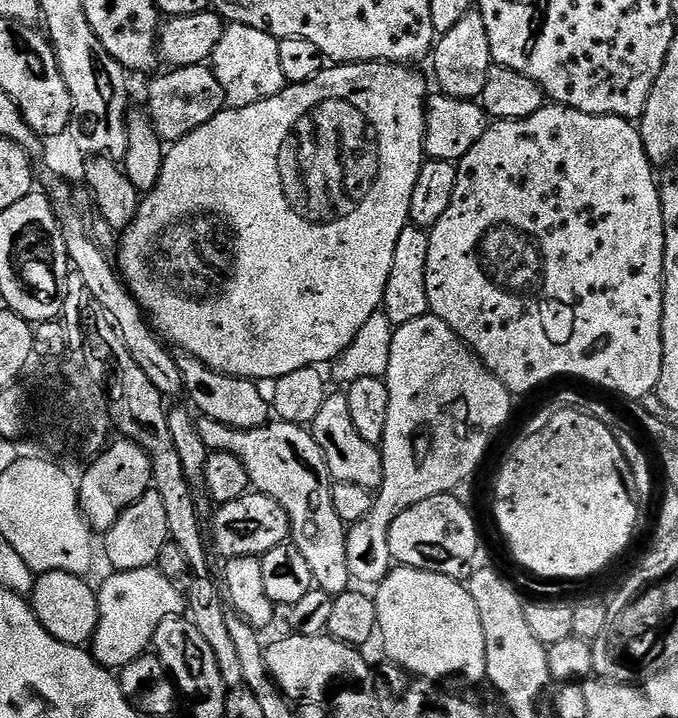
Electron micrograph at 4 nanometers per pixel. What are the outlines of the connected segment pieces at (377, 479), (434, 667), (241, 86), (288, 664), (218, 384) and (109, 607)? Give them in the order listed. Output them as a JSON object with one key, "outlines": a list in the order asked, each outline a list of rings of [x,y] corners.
{"outlines":[[[[330,394],[326,397],[322,402],[322,410],[318,410],[318,418],[314,418],[314,422],[310,425],[310,431],[326,458],[326,466],[333,481],[362,486],[369,490],[379,489],[384,477],[384,458],[381,449],[375,444],[366,442],[366,438],[362,438],[362,434],[354,430],[347,395]]],[[[396,566],[383,582],[375,585],[374,599],[378,640],[384,643],[384,652],[388,655],[385,657],[391,663],[413,676],[433,682],[465,680],[468,684],[476,684],[487,677],[486,634],[482,634],[482,618],[478,618],[478,606],[474,606],[474,598],[470,598],[461,581],[426,570]]],[[[241,24],[227,25],[210,61],[210,67],[218,78],[225,105],[241,108],[254,102],[274,97],[287,87],[287,80],[279,61],[280,41],[265,31]]],[[[288,634],[285,637],[285,640],[276,640],[272,645],[269,643],[264,657],[277,689],[289,701],[320,702],[325,699],[324,695],[327,697],[337,686],[347,685],[344,684],[347,680],[364,680],[367,676],[369,679],[370,668],[368,672],[368,664],[364,661],[364,656],[360,653],[363,651],[359,647],[335,640],[327,634],[318,636]]],[[[187,354],[176,356],[176,365],[182,374],[183,395],[188,396],[187,403],[205,420],[213,420],[238,430],[261,428],[270,420],[270,400],[260,393],[261,385],[254,380],[243,380],[237,376],[224,376],[221,372],[207,368],[198,358]]],[[[153,566],[129,572],[113,571],[98,584],[96,594],[97,626],[90,641],[96,663],[109,670],[119,670],[145,655],[152,648],[156,628],[162,622],[180,618],[186,612],[186,600],[177,583]]]]}

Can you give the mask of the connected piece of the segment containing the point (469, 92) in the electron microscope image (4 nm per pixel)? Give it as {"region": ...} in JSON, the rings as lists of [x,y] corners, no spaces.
{"region":[[[473,10],[456,23],[451,30],[437,39],[431,53],[432,72],[440,83],[439,91],[455,100],[479,101],[482,89],[486,87],[486,74],[493,66],[490,38],[486,38],[486,22],[478,10]]]}

